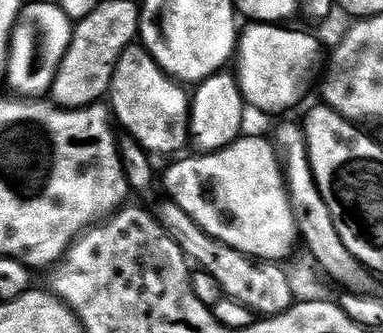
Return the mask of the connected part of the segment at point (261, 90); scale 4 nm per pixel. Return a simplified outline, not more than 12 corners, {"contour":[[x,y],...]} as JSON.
{"contour":[[253,22],[236,43],[244,103],[293,107],[313,76],[314,33]]}

